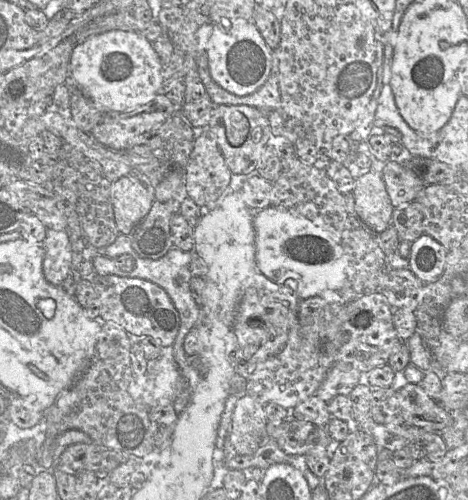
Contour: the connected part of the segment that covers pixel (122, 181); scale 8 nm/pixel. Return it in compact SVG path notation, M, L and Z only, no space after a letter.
M123 176L111 184L111 202L120 234L130 235L150 211L154 194L138 180Z

